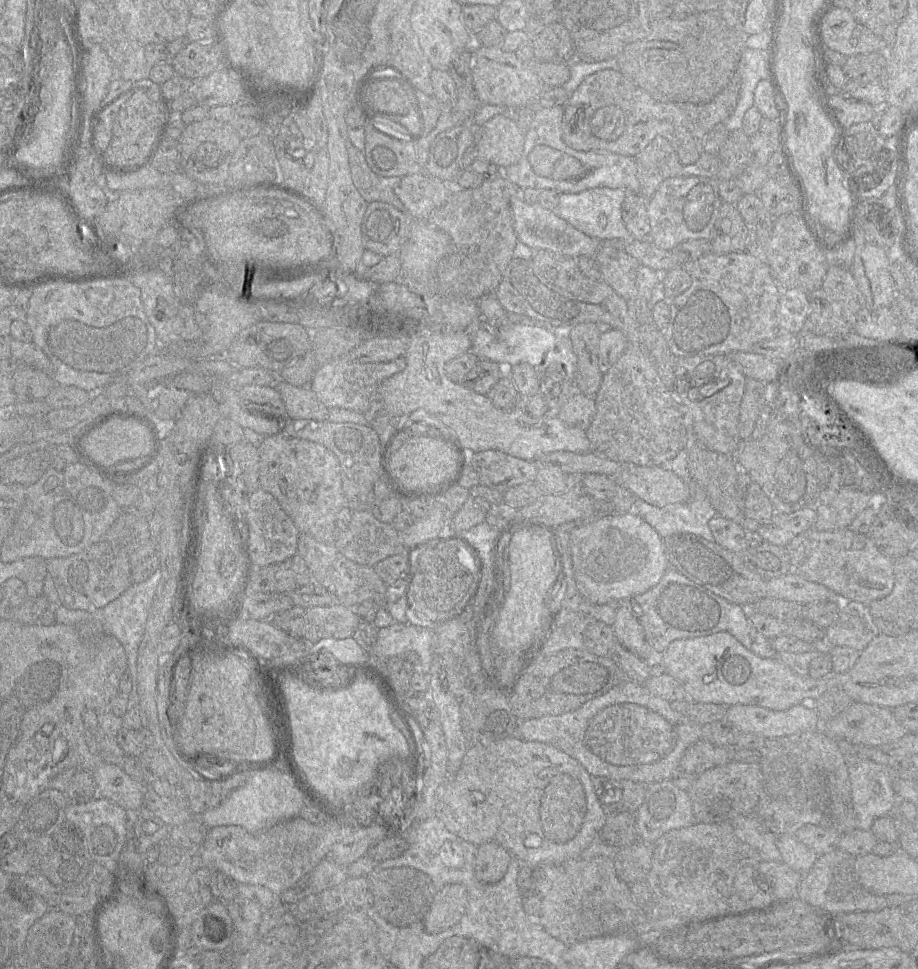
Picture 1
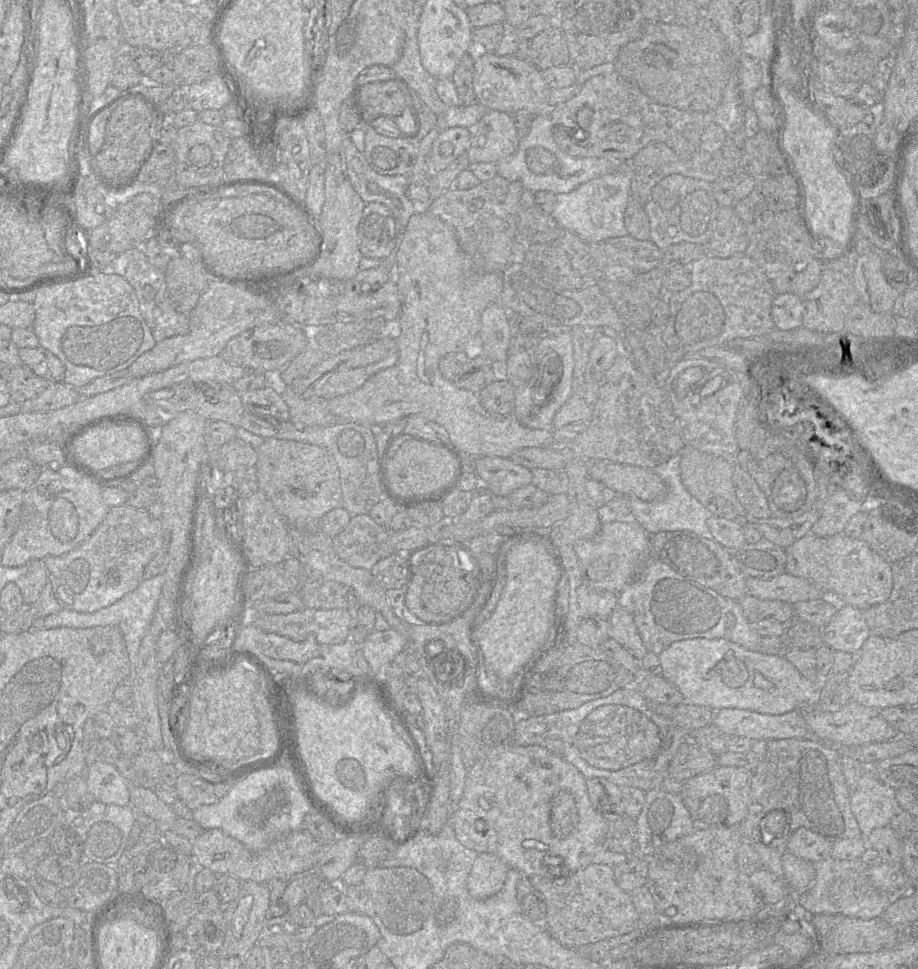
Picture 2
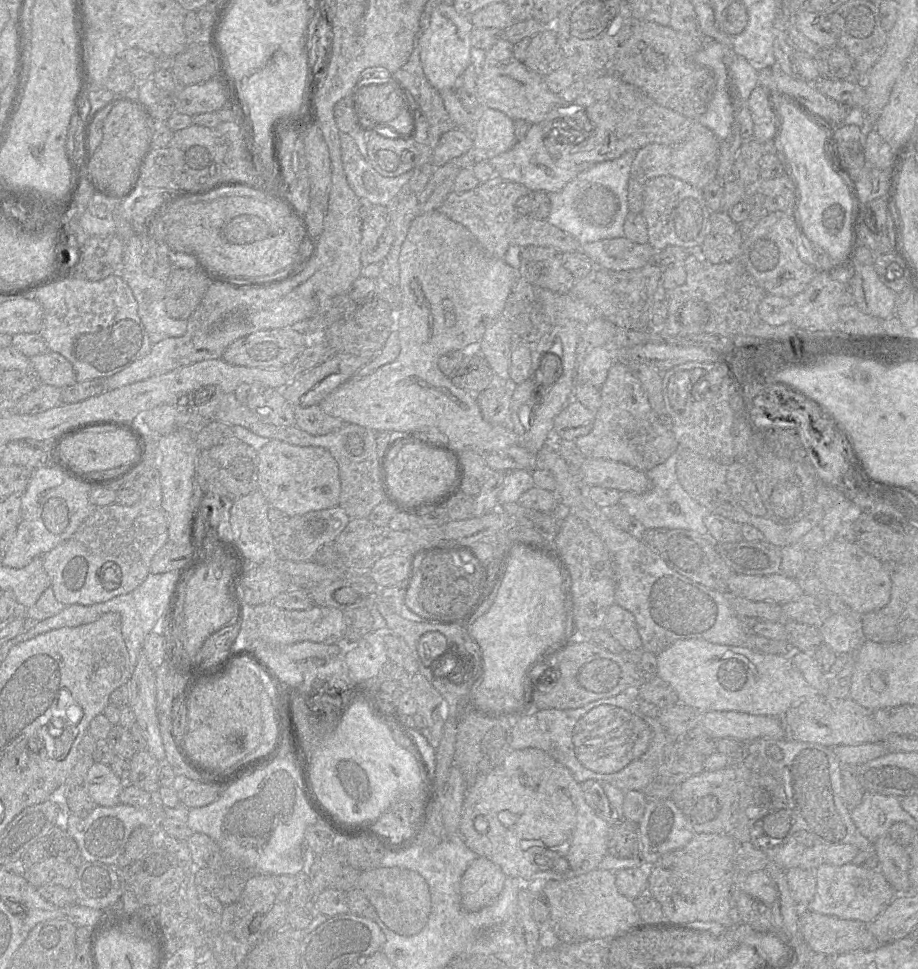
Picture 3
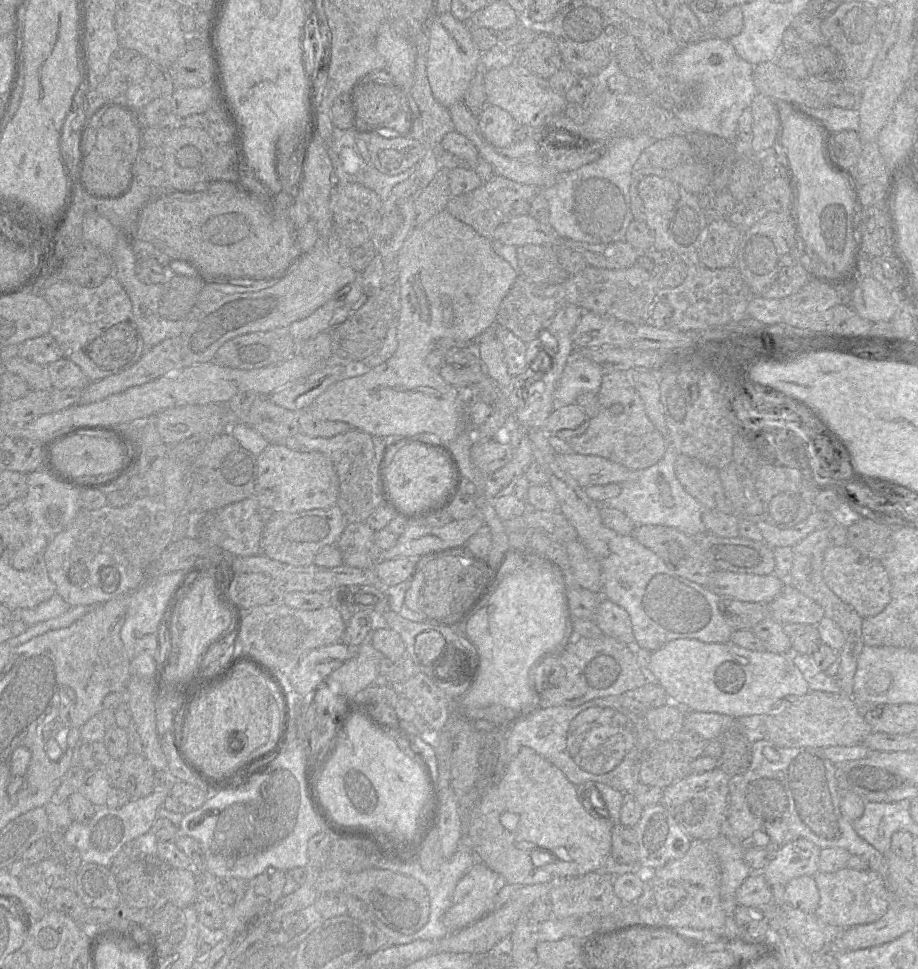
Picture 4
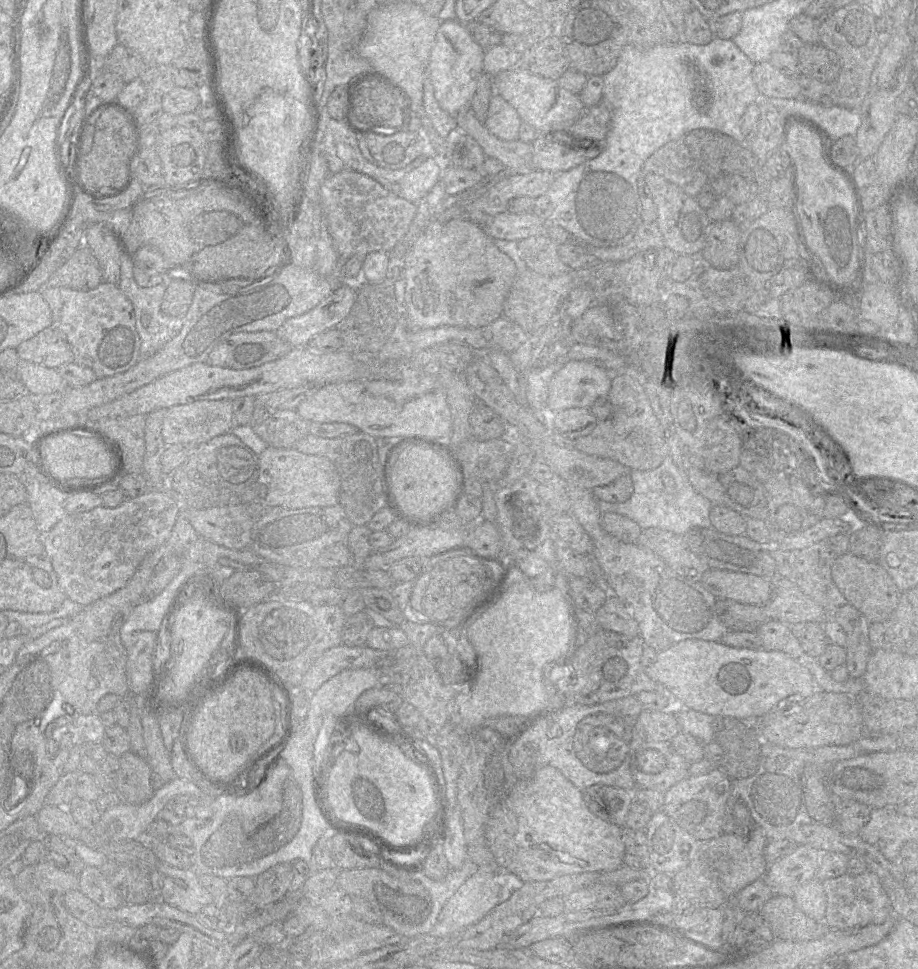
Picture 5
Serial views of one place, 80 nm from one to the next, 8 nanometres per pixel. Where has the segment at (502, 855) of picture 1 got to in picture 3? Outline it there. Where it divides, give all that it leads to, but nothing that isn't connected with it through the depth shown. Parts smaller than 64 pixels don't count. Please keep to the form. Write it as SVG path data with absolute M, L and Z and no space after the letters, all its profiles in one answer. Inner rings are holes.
M478 856L467 868L460 884L461 905L467 912L477 912L491 905L501 894L507 875L499 865Z

